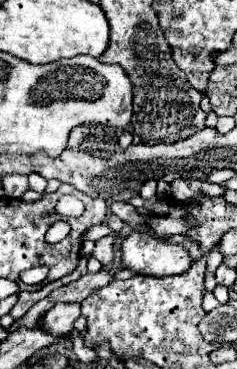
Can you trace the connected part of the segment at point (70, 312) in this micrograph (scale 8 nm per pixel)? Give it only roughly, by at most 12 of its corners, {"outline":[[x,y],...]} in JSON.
{"outline":[[78,303],[54,305],[40,323],[52,337],[68,335],[80,317]]}

